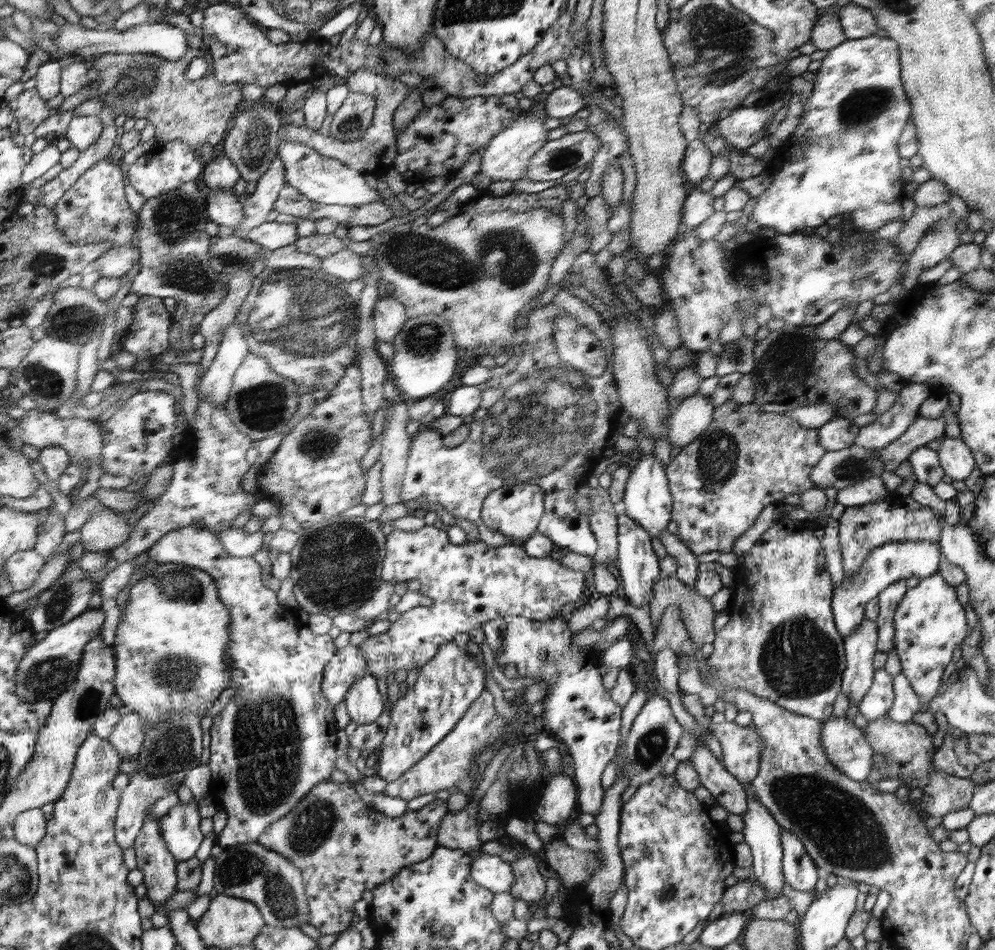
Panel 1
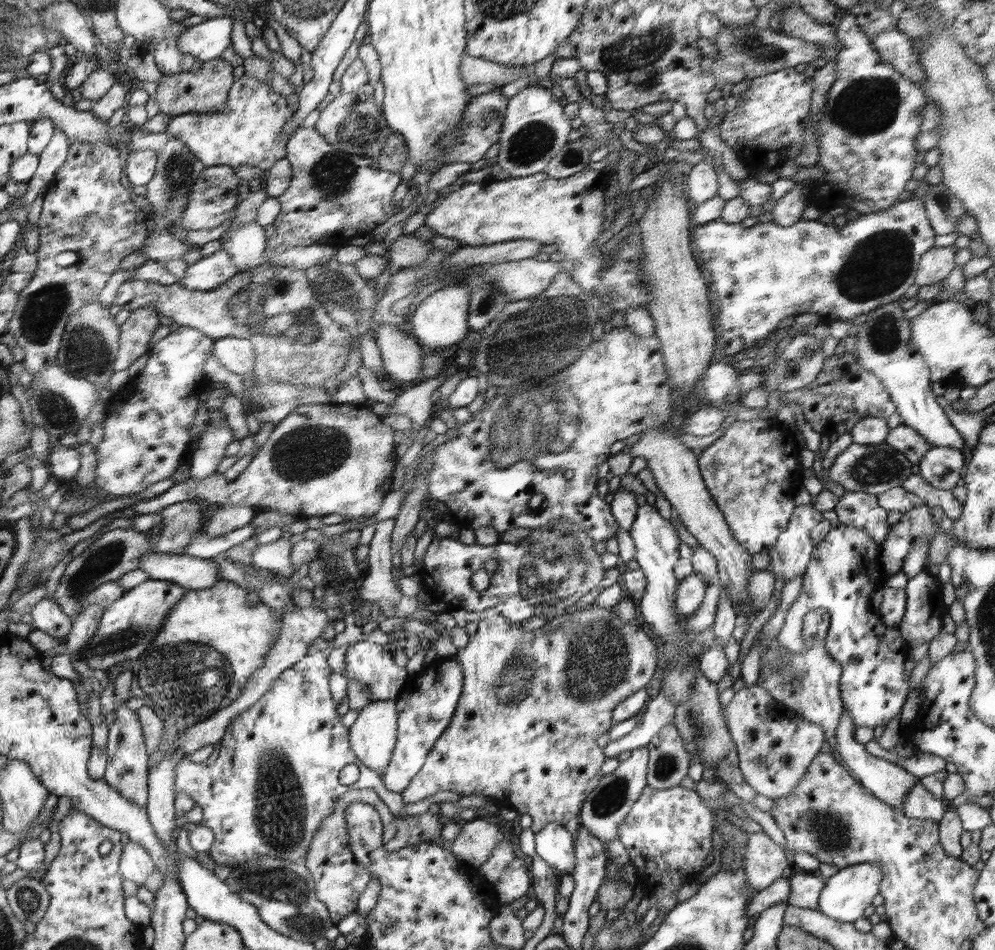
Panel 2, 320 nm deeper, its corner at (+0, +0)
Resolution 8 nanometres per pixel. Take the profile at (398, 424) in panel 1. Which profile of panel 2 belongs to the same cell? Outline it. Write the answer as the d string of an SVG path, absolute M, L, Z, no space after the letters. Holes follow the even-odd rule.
M388 518L375 525L376 531L369 543L365 575L360 580L357 594L368 604L378 604L381 614L388 619L394 616L402 598L401 590L394 580L397 574L391 561L391 534L395 518Z

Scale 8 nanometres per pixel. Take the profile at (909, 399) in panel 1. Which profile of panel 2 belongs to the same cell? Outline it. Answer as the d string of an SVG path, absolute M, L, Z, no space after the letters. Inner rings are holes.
M906 425L890 429L890 433L886 435L884 443L888 443L892 448L905 454L912 465L919 464L926 451L933 447L924 440L924 436L920 436L914 428Z

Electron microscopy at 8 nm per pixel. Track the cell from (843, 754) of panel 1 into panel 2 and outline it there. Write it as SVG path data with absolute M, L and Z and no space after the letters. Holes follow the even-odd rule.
M916 780L912 790L905 796L902 811L908 818L939 823L947 809L946 800L934 798L934 795L928 792L919 780Z

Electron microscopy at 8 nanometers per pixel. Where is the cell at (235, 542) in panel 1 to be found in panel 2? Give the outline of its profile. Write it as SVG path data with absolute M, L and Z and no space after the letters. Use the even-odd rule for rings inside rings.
M286 537L268 544L258 545L252 553L252 564L258 569L266 569L277 575L290 577L295 573L291 565L293 544Z

